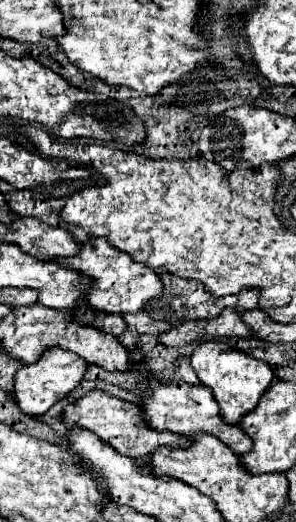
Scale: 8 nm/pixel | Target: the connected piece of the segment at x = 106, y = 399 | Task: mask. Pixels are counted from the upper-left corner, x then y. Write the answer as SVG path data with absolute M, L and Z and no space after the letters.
M89 391L75 403L67 405L63 411L63 421L67 427L85 427L99 435L105 443L109 443L117 453L133 459L145 459L153 455L159 447L171 447L171 449L187 449L191 445L191 439L185 435L175 435L167 431L157 431L149 425L145 425L143 407L139 403L117 399L105 391Z

